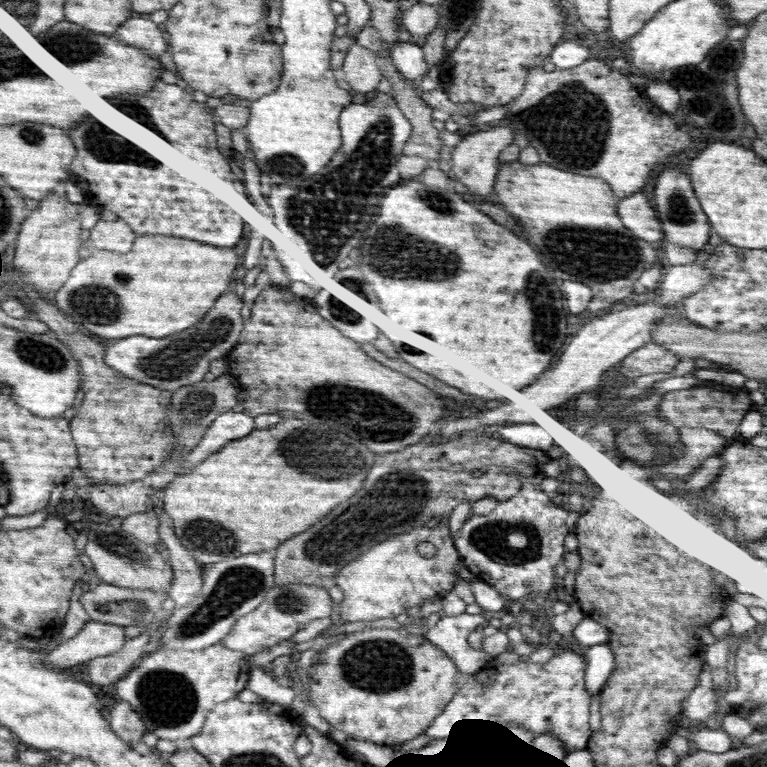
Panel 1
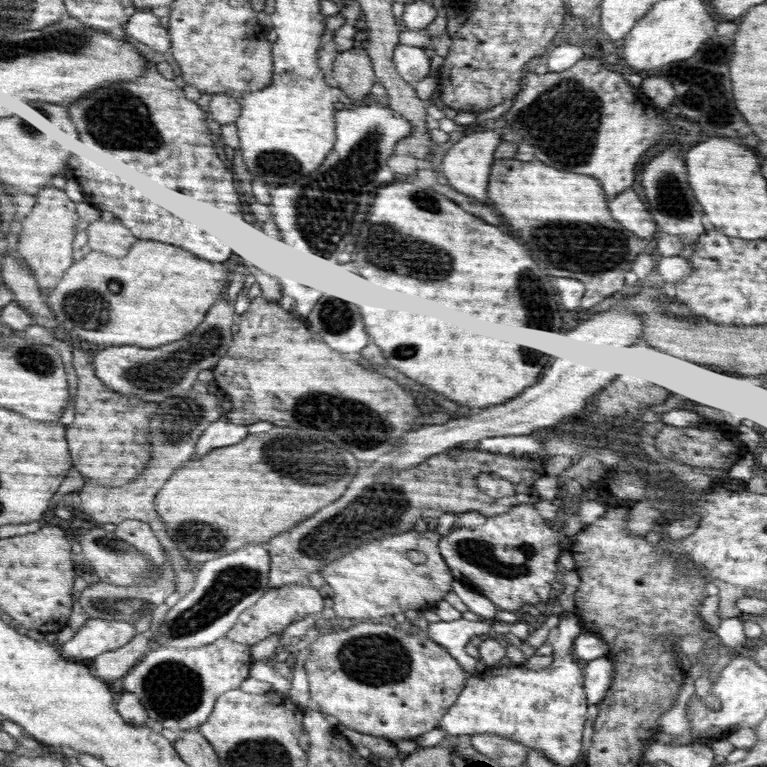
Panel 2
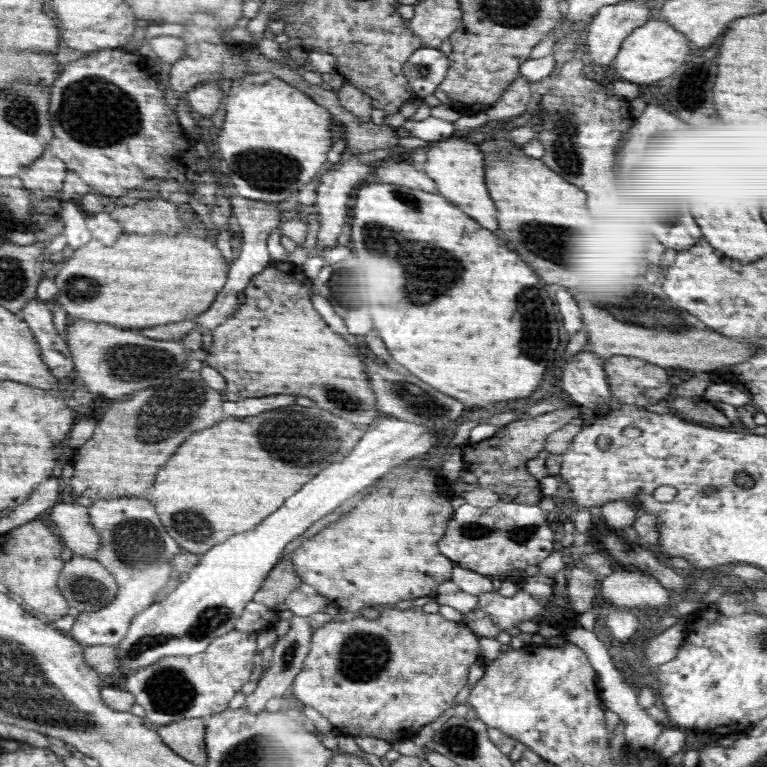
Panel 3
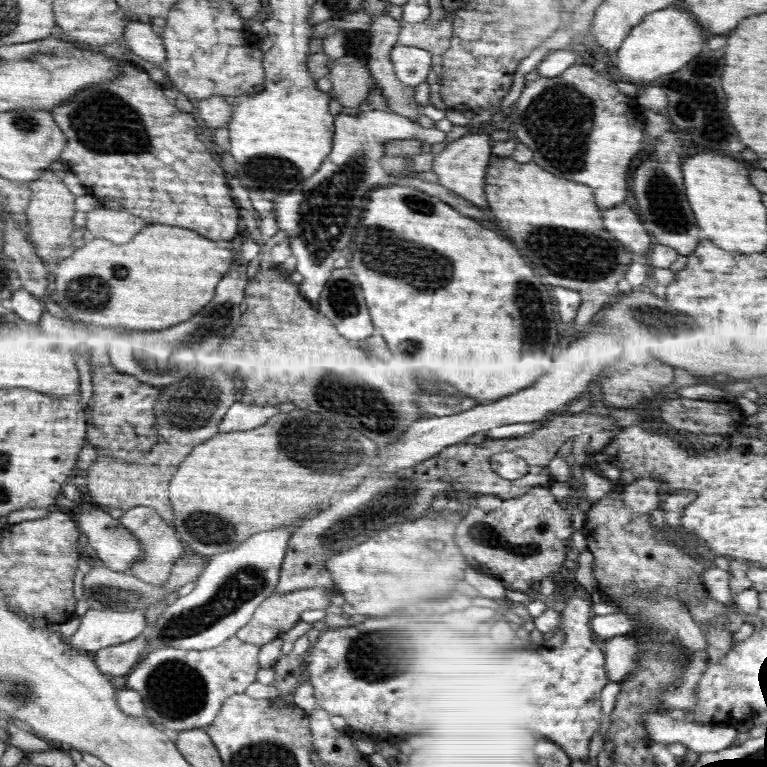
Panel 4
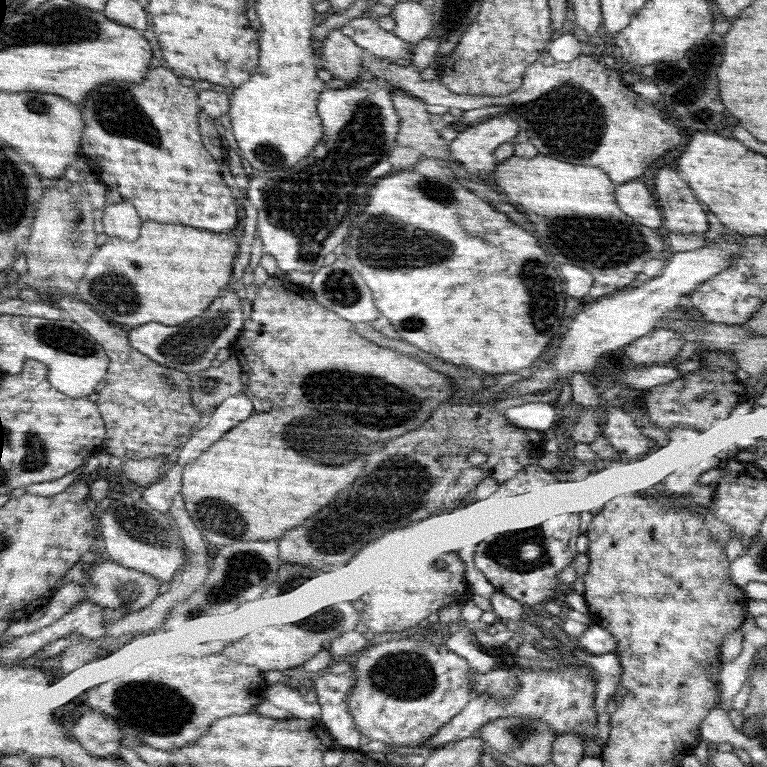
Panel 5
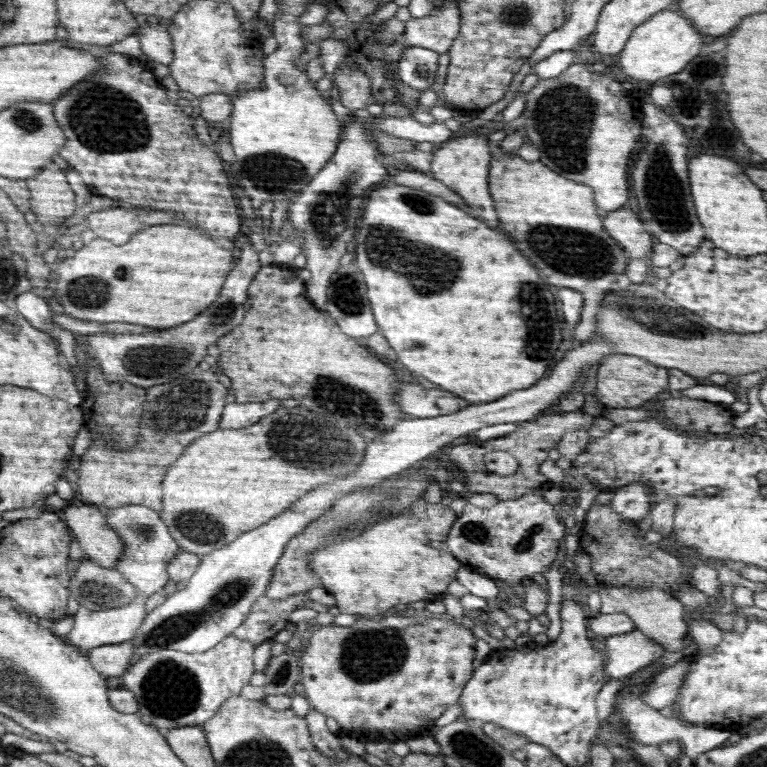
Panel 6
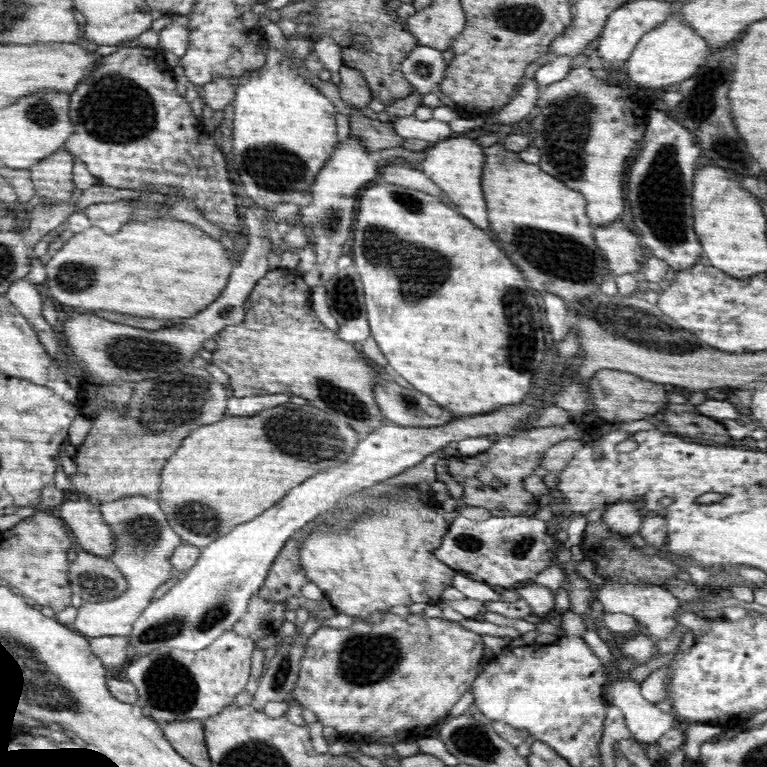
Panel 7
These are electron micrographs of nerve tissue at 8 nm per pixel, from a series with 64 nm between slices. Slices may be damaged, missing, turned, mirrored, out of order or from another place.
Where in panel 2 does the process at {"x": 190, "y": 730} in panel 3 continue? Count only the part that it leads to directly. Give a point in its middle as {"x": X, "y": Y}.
{"x": 192, "y": 747}

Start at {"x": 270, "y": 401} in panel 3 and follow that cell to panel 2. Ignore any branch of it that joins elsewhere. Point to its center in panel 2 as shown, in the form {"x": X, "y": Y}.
{"x": 221, "y": 434}

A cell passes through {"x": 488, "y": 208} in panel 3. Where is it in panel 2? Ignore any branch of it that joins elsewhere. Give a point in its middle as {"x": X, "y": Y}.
{"x": 467, "y": 165}

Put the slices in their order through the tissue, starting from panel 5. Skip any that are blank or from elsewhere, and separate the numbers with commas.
5, 1, 2, 4, 6, 7, 3

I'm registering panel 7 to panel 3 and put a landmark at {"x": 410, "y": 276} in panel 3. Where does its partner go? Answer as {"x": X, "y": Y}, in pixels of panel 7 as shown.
{"x": 403, "y": 279}

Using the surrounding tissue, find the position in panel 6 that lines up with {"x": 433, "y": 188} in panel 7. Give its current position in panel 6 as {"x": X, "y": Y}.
{"x": 438, "y": 188}

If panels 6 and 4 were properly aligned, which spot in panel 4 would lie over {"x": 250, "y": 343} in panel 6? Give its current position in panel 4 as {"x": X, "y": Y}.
{"x": 245, "y": 345}

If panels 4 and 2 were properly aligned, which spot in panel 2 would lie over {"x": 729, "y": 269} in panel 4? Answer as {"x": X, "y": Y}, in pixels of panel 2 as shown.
{"x": 732, "y": 256}

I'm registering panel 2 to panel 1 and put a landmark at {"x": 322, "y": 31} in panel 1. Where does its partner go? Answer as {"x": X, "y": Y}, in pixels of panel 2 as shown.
{"x": 317, "y": 31}

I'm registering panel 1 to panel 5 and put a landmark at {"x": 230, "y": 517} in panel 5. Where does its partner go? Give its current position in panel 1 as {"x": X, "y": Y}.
{"x": 226, "y": 536}

